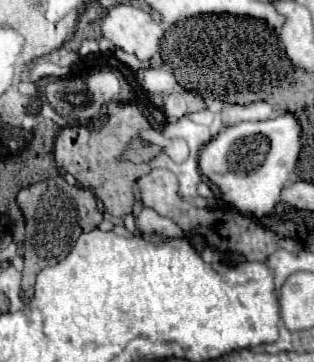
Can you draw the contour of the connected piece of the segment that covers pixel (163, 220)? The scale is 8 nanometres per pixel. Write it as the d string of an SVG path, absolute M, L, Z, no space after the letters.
M144 208L138 216L136 216L136 228L142 234L160 234L164 238L184 238L184 232L180 230L180 226L176 222L172 222L166 216L156 214L150 208Z

